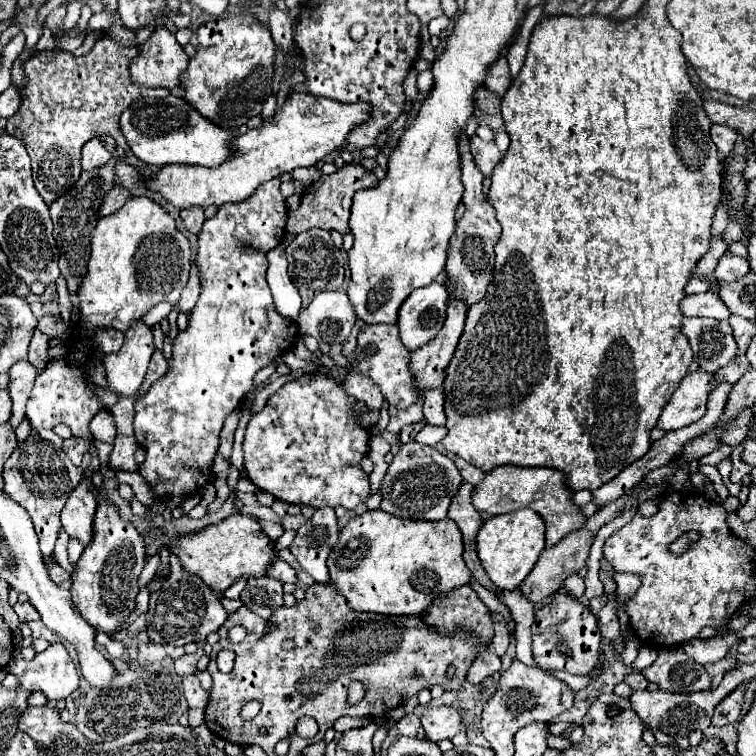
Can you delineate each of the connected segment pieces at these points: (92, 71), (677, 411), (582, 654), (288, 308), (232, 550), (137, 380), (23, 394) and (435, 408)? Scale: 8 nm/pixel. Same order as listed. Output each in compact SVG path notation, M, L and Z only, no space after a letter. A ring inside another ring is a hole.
M102 37L94 45L94 49L84 57L76 57L62 49L50 49L50 51L34 53L22 65L28 83L24 87L16 87L20 95L20 109L8 119L6 131L24 143L32 159L34 185L48 205L54 203L58 197L62 197L66 191L70 191L80 179L80 173L82 173L80 149L84 147L86 141L90 141L92 137L102 137L102 135L112 135L118 143L126 141L118 127L118 119L124 113L124 109L130 107L140 97L148 97L148 95L166 97L170 93L168 89L146 89L146 87L132 83L130 73L128 73L128 63L136 55L138 55L138 47L132 47L132 49L116 47L116 43Z
M704 369L688 373L668 401L668 407L664 407L658 419L658 427L664 431L674 431L704 417L708 397L720 385L716 377L718 373L710 373Z
M558 591L552 603L536 611L536 621L532 625L532 657L542 669L588 675L598 665L600 641L602 635L596 615L588 605L566 591Z
M280 243L272 251L268 251L268 285L274 297L276 311L286 319L296 321L302 303L300 303L300 293L290 281L286 267L288 267L286 247Z
M244 513L230 515L228 519L210 525L204 531L194 533L190 537L172 539L170 551L178 555L186 571L204 579L204 583L208 583L208 587L212 587L212 591L218 593L224 593L234 581L242 577L250 579L250 577L266 575L272 561L278 559L274 541L264 533L260 521L254 515L244 515Z
M142 321L132 323L132 327L126 331L122 349L118 353L102 357L108 389L118 397L136 397L146 377L152 351L152 329Z
M18 361L12 369L10 369L10 397L14 401L14 407L12 407L12 417L10 417L10 427L16 429L22 419L24 419L24 407L26 407L26 401L30 397L30 391L34 387L34 381L36 377L40 375L42 371L38 371L36 367L32 367L30 361Z
M442 387L424 393L424 419L430 425L444 425L446 423L444 391L442 391Z

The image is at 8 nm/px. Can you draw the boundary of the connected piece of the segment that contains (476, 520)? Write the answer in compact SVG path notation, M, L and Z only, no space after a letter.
M464 481L462 487L460 487L460 493L456 493L456 497L452 499L452 507L448 511L448 517L460 527L462 535L464 535L464 561L468 563L468 567L474 571L474 579L478 583L482 583L486 589L490 591L496 591L498 587L490 583L488 575L484 573L484 567L480 565L480 559L478 559L478 551L476 551L476 533L480 531L482 523L484 523L484 517L482 513L472 505L472 493L474 493L474 487Z

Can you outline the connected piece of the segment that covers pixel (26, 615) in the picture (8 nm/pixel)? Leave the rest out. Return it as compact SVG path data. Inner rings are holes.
M26 601L26 603L16 603L14 605L14 611L18 613L18 617L20 617L20 621L38 621L40 619L40 615L38 615L38 611Z

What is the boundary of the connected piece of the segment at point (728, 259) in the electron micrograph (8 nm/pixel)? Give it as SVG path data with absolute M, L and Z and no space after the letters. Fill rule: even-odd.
M722 255L716 271L714 271L714 277L720 281L720 283L732 283L736 281L738 277L746 275L750 271L750 265L744 257L736 257L736 255Z

